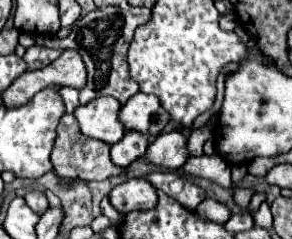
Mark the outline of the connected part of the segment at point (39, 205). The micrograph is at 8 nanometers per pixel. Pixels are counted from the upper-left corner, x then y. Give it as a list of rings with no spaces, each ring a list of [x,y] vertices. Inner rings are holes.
[[[29,191],[29,193],[25,195],[25,201],[27,201],[27,205],[29,205],[37,215],[43,215],[43,213],[49,209],[47,197],[45,197],[41,191]]]

